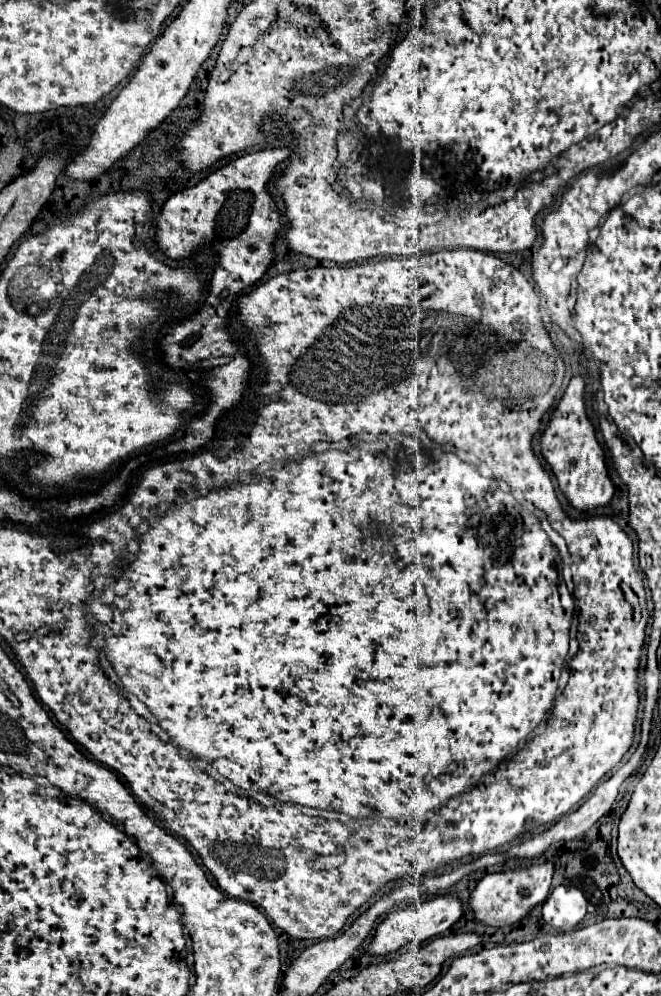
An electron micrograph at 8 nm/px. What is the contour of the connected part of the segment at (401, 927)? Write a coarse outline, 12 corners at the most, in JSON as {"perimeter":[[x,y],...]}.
{"perimeter":[[453,895],[399,909],[377,927],[369,957],[421,945],[461,917]]}

